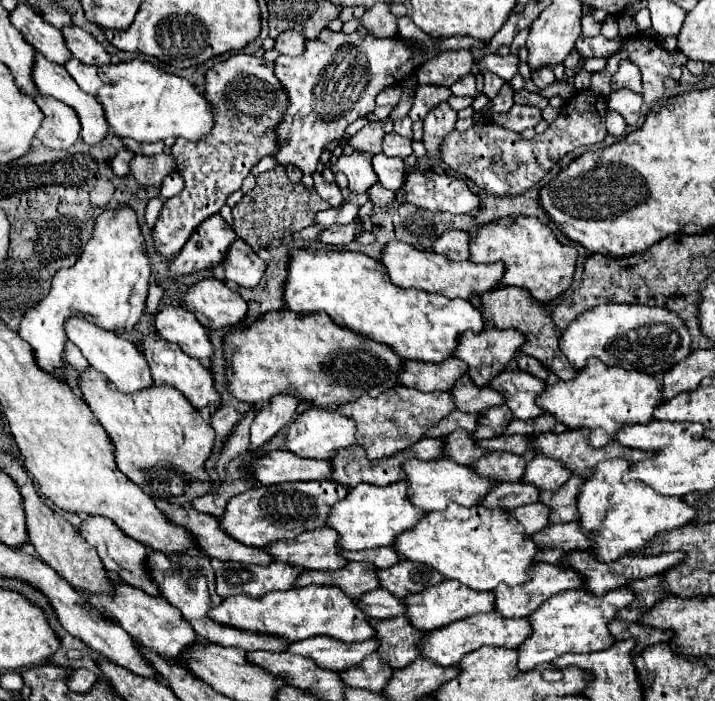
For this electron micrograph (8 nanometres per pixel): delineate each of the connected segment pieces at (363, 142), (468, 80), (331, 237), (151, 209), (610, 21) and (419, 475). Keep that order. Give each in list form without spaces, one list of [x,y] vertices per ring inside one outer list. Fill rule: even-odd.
[[[385,118],[385,120],[373,120],[373,122],[367,122],[355,136],[351,136],[347,142],[351,148],[363,148],[365,152],[371,152],[371,154],[377,154],[381,152],[381,144],[383,144],[383,124],[391,120],[391,118]]]
[[[467,74],[467,76],[463,76],[461,80],[457,80],[455,84],[453,84],[453,88],[451,88],[451,92],[455,94],[455,96],[477,96],[475,94],[475,74]]]
[[[361,218],[353,220],[347,226],[331,226],[331,228],[323,230],[319,240],[325,242],[325,244],[333,244],[333,246],[343,246],[345,248],[355,238],[355,230],[357,230],[359,224],[361,224]]]
[[[157,196],[157,198],[151,198],[151,200],[149,200],[149,204],[147,204],[147,212],[145,212],[145,218],[147,218],[147,224],[149,224],[151,228],[155,226],[161,208],[163,208],[163,198]]]
[[[609,16],[609,18],[603,22],[603,28],[601,28],[600,33],[605,36],[607,40],[617,38],[617,36],[619,36],[619,30],[617,30],[617,20]]]
[[[435,458],[435,460],[427,460],[427,462],[421,462],[421,460],[405,460],[401,464],[403,472],[405,472],[405,482],[407,482],[407,498],[409,502],[413,502],[413,506],[421,508],[423,512],[431,512],[431,510],[437,510],[437,508],[447,508],[449,502],[455,502],[459,506],[475,506],[481,496],[485,496],[485,492],[489,490],[489,486],[495,486],[495,484],[489,484],[489,480],[481,480],[471,468],[461,468],[461,464],[453,464],[453,460],[441,460],[441,458]]]

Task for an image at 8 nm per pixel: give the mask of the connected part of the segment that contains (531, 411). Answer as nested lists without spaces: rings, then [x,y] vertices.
[[[505,370],[497,376],[497,390],[505,396],[505,404],[513,412],[513,418],[531,420],[541,414],[535,404],[535,398],[545,390],[545,382],[535,376],[527,376],[521,370]]]

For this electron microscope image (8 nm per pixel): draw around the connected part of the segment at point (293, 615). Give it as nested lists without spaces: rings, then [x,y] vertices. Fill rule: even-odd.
[[[321,586],[291,588],[281,592],[269,592],[257,600],[245,594],[229,596],[219,606],[209,610],[209,618],[215,620],[217,624],[245,632],[281,636],[287,642],[297,642],[319,634],[331,636],[341,642],[361,642],[373,638],[373,628],[369,628],[367,616],[339,588],[321,588]]]

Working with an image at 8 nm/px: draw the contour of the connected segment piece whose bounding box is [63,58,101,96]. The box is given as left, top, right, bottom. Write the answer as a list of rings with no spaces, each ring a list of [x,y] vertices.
[[[69,58],[65,64],[65,70],[71,74],[71,78],[79,84],[79,88],[91,96],[97,96],[97,88],[101,88],[101,80],[97,76],[97,68],[95,66],[87,66],[81,64],[79,60]]]

